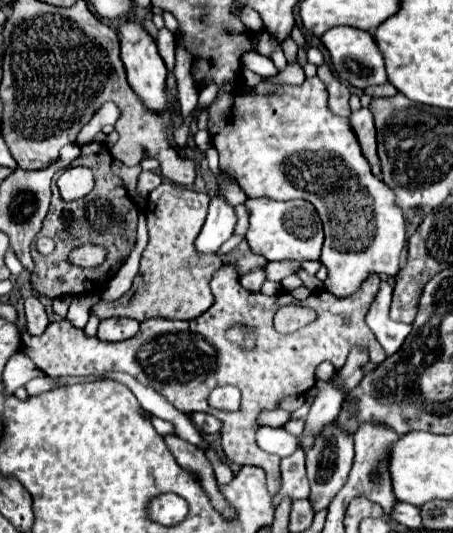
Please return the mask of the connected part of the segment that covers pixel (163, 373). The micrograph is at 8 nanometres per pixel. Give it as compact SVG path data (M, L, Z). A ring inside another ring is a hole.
M224 263L212 275L212 293L216 295L214 305L200 317L190 321L170 319L148 319L140 325L140 333L120 343L100 343L96 337L86 337L82 329L76 329L68 319L54 321L46 327L40 337L22 333L24 355L34 361L38 369L52 377L66 375L102 375L104 371L124 371L136 377L144 385L152 385L162 393L178 411L194 413L204 411L222 421L222 449L234 465L258 465L266 471L266 487L274 497L280 491L280 457L272 457L260 451L256 443L258 415L260 411L280 409L280 399L286 395L302 395L314 387L314 371L322 361L330 361L340 369L350 353L350 347L360 343L370 347L370 357L376 363L386 359L384 349L366 325L368 313L376 291L380 289L380 277L372 275L364 287L346 297L336 299L328 291L312 293L308 299L298 301L290 293L262 295L248 291L240 285L240 275L234 265ZM282 305L304 305L318 313L316 323L310 323L302 331L292 335L280 335L272 327L272 317ZM230 327L248 327L256 335L254 349L240 347L226 339ZM218 385L234 385L242 391L240 413L224 413L208 405L208 395Z

